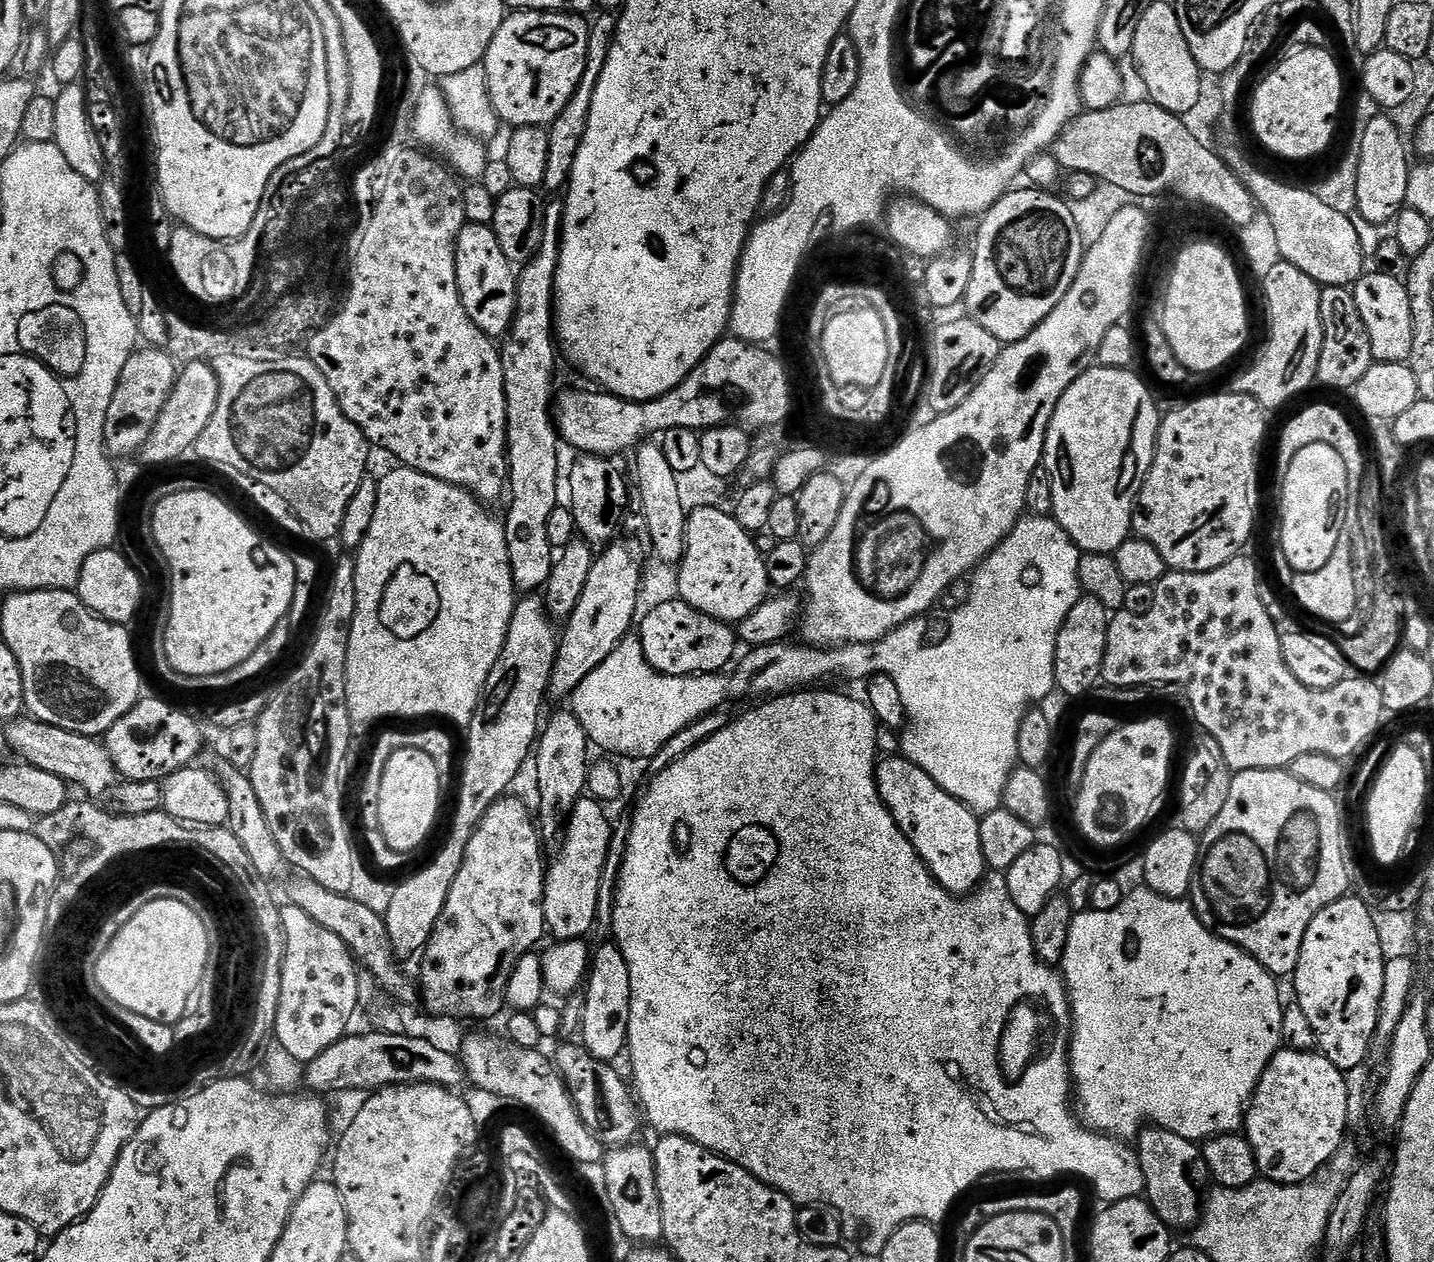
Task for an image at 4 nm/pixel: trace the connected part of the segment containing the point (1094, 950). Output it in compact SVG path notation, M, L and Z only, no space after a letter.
M1146 886L1129 891L1114 906L1114 910L1078 912L1073 915L1070 938L1066 938L1066 954L1062 965L1062 979L1068 990L1068 1006L1072 1010L1068 1041L1068 1068L1072 1072L1074 1112L1084 1127L1101 1132L1121 1142L1135 1141L1146 1125L1165 1128L1184 1140L1203 1142L1214 1136L1227 1136L1241 1131L1244 1113L1252 1101L1254 1090L1274 1054L1282 1047L1282 1014L1277 977L1267 972L1250 954L1238 946L1214 935L1201 922L1192 907L1191 899L1171 900Z

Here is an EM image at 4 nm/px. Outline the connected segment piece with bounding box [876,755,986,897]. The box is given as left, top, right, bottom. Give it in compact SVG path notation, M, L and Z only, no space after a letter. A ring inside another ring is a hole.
M899 755L881 759L876 765L878 794L890 810L898 830L924 859L930 874L952 895L962 897L976 891L986 879L982 838L978 834L980 816L958 798L946 794L926 770Z

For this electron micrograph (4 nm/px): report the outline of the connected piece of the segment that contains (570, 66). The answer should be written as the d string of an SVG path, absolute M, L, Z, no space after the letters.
M516 10L505 15L502 26L498 26L498 34L494 34L482 61L490 90L490 102L499 120L505 125L512 124L513 129L544 128L550 126L558 114L562 114L566 102L574 98L578 82L582 82L582 70L586 70L589 27L589 21L583 15L567 12Z

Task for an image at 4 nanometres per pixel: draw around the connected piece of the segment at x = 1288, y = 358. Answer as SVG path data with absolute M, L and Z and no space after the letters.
M1279 262L1270 274L1262 277L1262 284L1268 303L1268 341L1256 365L1242 373L1230 388L1253 396L1266 410L1273 410L1306 391L1316 380L1318 354L1322 354L1321 286L1297 266L1285 262Z

